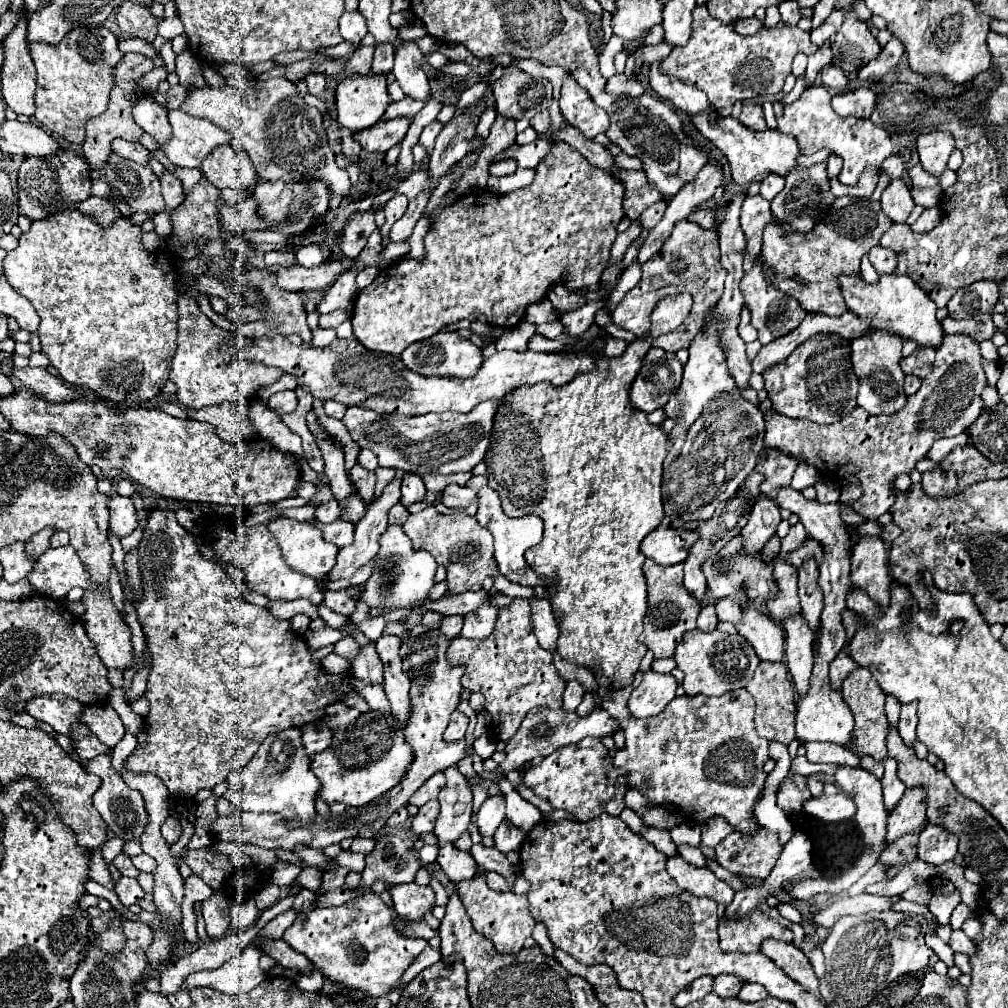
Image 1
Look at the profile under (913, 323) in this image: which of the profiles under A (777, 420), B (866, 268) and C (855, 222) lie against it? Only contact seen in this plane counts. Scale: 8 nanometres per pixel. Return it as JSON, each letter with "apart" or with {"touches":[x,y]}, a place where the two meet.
{"A":{"touches":[940,343]},"B":{"touches":[868,282]},"C":{"touches":[839,287]}}

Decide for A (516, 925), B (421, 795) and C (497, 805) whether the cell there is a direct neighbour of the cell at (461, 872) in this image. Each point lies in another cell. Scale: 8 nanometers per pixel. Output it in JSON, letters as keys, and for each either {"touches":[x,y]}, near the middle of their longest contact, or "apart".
{"A":{"touches":[466,879]},"B":"apart","C":"apart"}

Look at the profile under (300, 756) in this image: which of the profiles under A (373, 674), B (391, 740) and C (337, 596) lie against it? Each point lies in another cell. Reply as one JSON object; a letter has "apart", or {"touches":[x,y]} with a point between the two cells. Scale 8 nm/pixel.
{"A":"apart","B":{"touches":[314,774]},"C":"apart"}

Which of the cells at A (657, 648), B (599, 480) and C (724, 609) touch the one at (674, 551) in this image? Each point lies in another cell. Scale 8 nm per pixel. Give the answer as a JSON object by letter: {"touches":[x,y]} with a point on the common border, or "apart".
{"A":{"touches":[663,564]},"B":{"touches":[645,536]},"C":"apart"}

